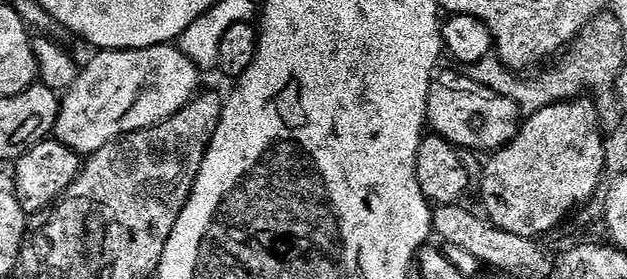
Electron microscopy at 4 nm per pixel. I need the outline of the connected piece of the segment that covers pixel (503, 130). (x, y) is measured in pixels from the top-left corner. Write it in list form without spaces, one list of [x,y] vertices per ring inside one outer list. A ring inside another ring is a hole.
[[[431,81],[428,92],[426,120],[435,135],[446,139],[455,148],[493,152],[509,144],[520,129],[518,106],[510,99],[497,95],[487,86],[467,88],[445,86]],[[463,146],[463,147],[462,147]]]

